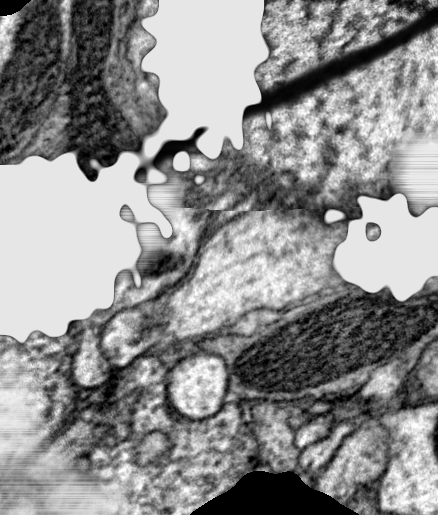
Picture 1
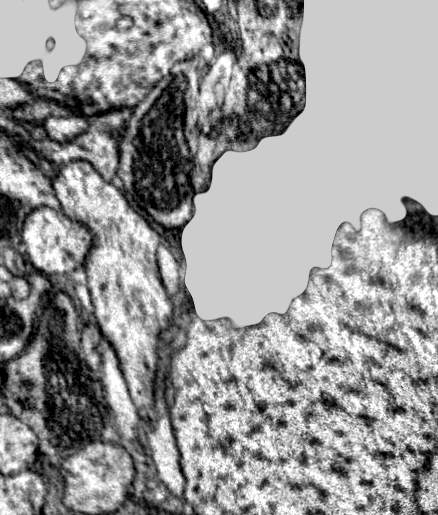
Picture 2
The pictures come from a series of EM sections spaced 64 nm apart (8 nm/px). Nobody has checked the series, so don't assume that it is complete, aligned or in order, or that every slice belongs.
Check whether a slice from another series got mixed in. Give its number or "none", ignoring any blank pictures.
none

